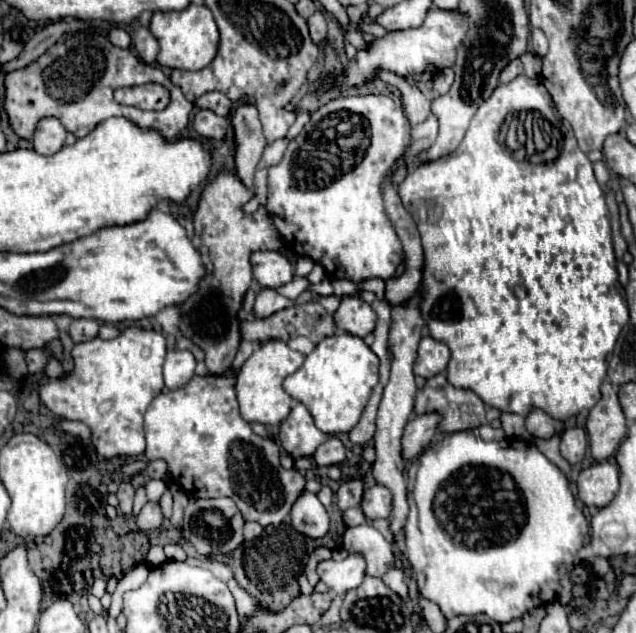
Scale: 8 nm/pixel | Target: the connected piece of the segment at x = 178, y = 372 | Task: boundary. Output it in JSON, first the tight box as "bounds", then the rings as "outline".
{"bounds":[163,350,195,390],"outline":[[[189,350],[167,352],[163,376],[165,376],[165,386],[169,390],[177,390],[185,386],[193,378],[193,374],[195,374],[195,358]]]}

